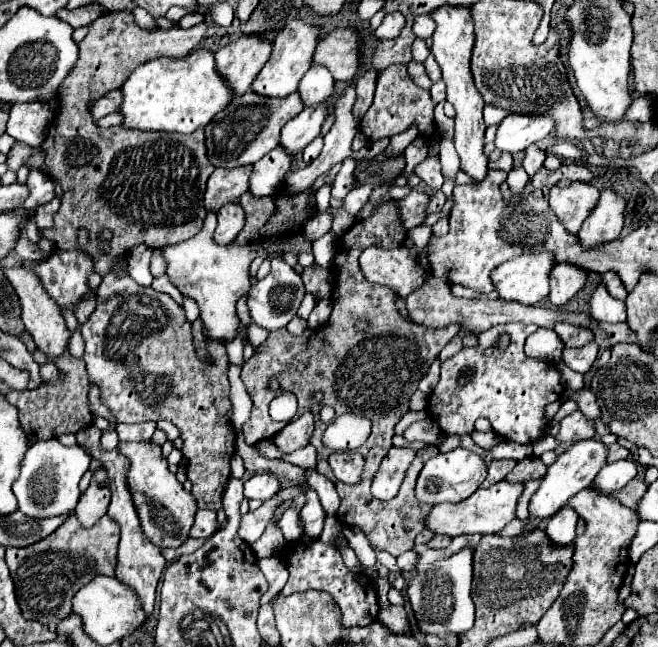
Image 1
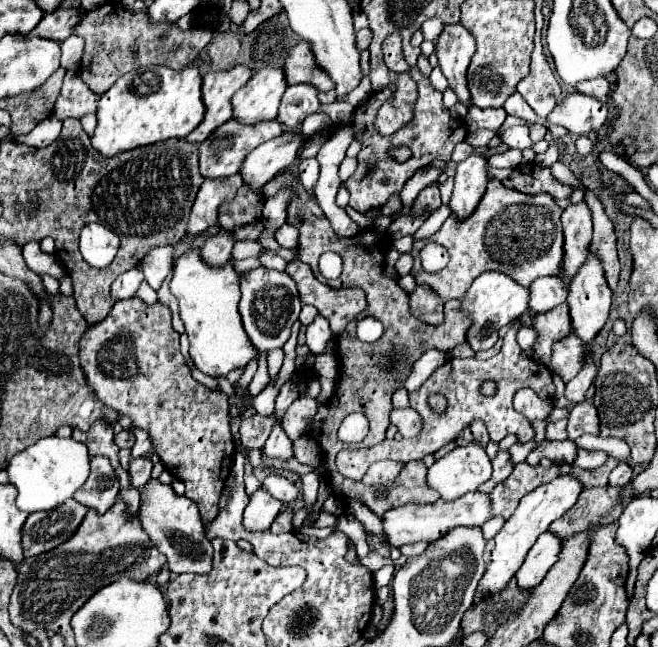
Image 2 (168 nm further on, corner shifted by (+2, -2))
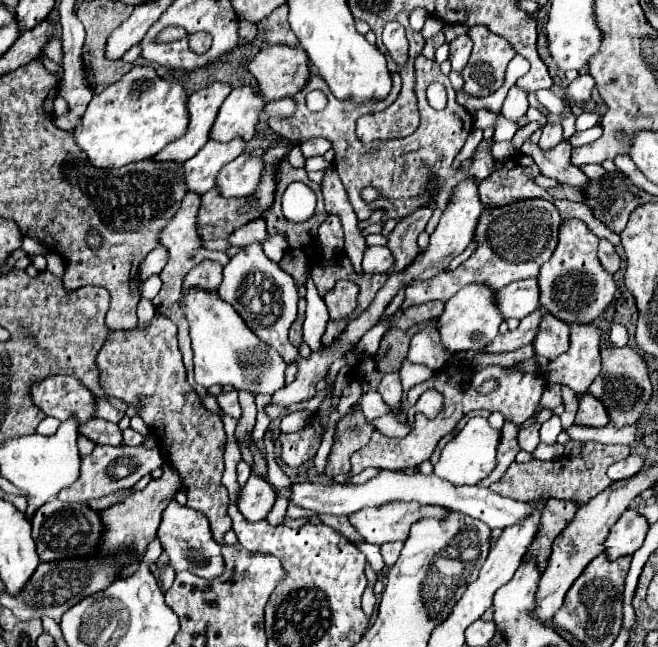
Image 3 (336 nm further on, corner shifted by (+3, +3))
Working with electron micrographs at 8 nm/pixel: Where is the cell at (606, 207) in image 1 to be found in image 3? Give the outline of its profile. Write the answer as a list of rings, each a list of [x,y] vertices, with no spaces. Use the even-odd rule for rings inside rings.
[[[572,324],[570,348],[552,360],[544,372],[548,384],[566,384],[584,394],[600,374],[600,330],[592,324]]]

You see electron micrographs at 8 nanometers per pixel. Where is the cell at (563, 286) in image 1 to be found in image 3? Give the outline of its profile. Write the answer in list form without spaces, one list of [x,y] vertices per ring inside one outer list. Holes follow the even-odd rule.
[[[526,278],[520,282],[512,282],[496,290],[496,308],[502,318],[526,318],[532,310],[538,308],[538,284],[536,278]]]

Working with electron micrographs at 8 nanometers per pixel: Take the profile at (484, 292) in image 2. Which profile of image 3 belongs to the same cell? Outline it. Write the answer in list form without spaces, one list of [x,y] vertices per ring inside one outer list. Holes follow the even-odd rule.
[[[470,284],[470,286],[464,286],[460,292],[456,292],[456,296],[452,296],[446,302],[442,316],[438,318],[436,330],[442,338],[444,350],[448,350],[450,354],[456,354],[456,352],[484,348],[488,342],[492,342],[492,338],[496,338],[500,322],[502,322],[502,316],[496,310],[494,292],[482,284]]]

